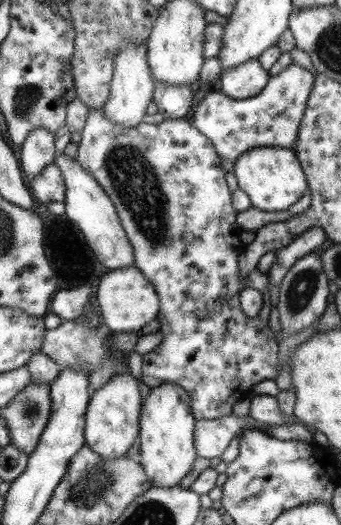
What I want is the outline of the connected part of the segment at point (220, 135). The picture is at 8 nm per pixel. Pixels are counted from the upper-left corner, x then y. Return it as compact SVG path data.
M291 63L282 72L272 76L267 87L257 96L237 100L222 91L208 93L196 106L190 119L210 138L223 163L230 167L254 148L292 148L300 135L301 121L308 107L314 78L308 69Z

